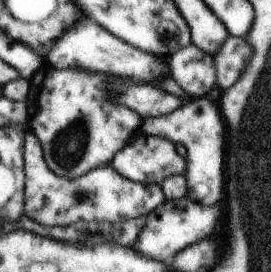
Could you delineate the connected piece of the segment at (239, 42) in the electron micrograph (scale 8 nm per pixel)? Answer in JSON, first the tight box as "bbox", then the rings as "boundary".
{"bbox":[213,35,252,93],"boundary":[[[229,35],[224,47],[213,57],[217,71],[217,93],[222,91],[222,87],[228,89],[232,83],[236,83],[242,73],[242,67],[245,68],[251,60],[252,52],[244,38]]]}

